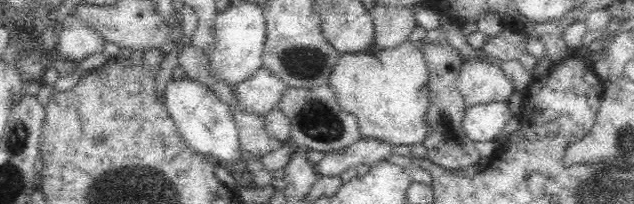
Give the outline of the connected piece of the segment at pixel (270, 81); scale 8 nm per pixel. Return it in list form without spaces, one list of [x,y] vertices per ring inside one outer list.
[[[265,66],[258,67],[253,75],[235,87],[241,100],[241,108],[263,117],[273,109],[277,109],[287,89],[287,84],[271,68]]]

